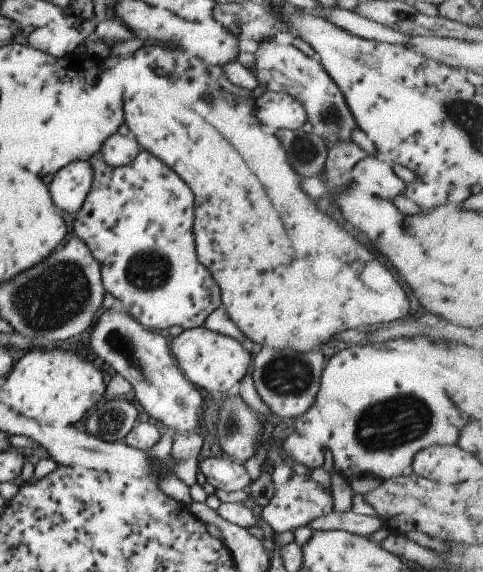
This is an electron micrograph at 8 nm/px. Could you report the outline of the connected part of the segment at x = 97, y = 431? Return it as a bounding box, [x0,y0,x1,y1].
[85,398,137,442]

